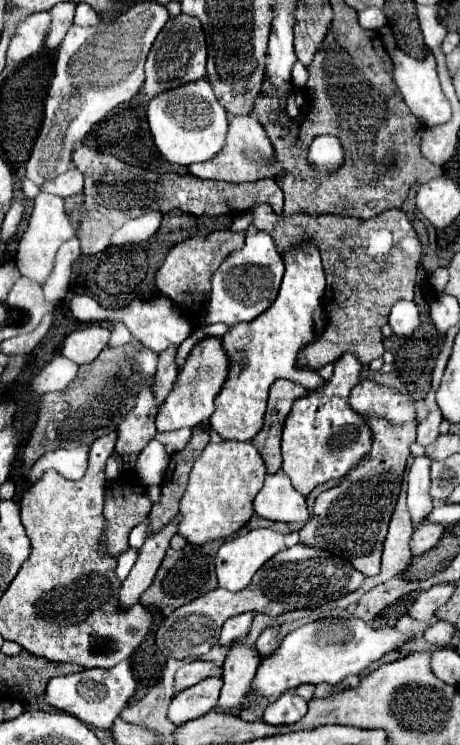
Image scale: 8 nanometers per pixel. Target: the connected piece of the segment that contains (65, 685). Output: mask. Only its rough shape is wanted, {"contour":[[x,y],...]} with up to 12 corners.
{"contour":[[131,666],[53,678],[45,702],[93,728],[135,694]]}

